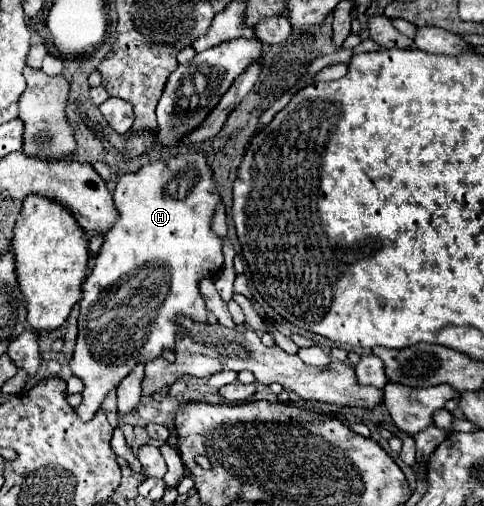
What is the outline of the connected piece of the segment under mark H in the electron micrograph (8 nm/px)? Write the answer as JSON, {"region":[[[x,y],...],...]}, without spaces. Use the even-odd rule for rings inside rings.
{"region":[[[184,153],[168,163],[156,161],[144,165],[138,173],[118,177],[114,203],[120,217],[106,233],[96,265],[82,285],[78,337],[74,355],[68,363],[70,371],[84,383],[84,401],[76,407],[82,421],[88,421],[96,413],[108,391],[116,389],[138,363],[146,365],[162,357],[164,351],[176,349],[180,317],[190,317],[202,325],[206,323],[208,311],[198,291],[198,281],[200,277],[218,275],[224,265],[224,241],[212,231],[212,217],[220,201],[222,199],[212,181],[212,171],[206,167],[202,153]]]}

